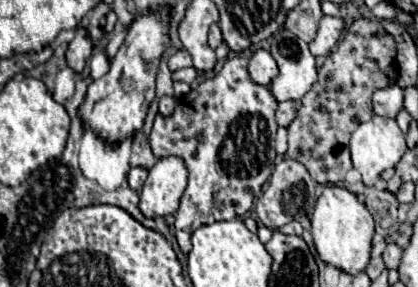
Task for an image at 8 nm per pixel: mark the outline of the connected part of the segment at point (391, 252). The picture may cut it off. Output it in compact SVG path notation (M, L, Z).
M389 244L383 252L383 262L385 262L385 268L391 270L391 268L397 268L399 266L399 260L401 260L401 248L397 244Z

